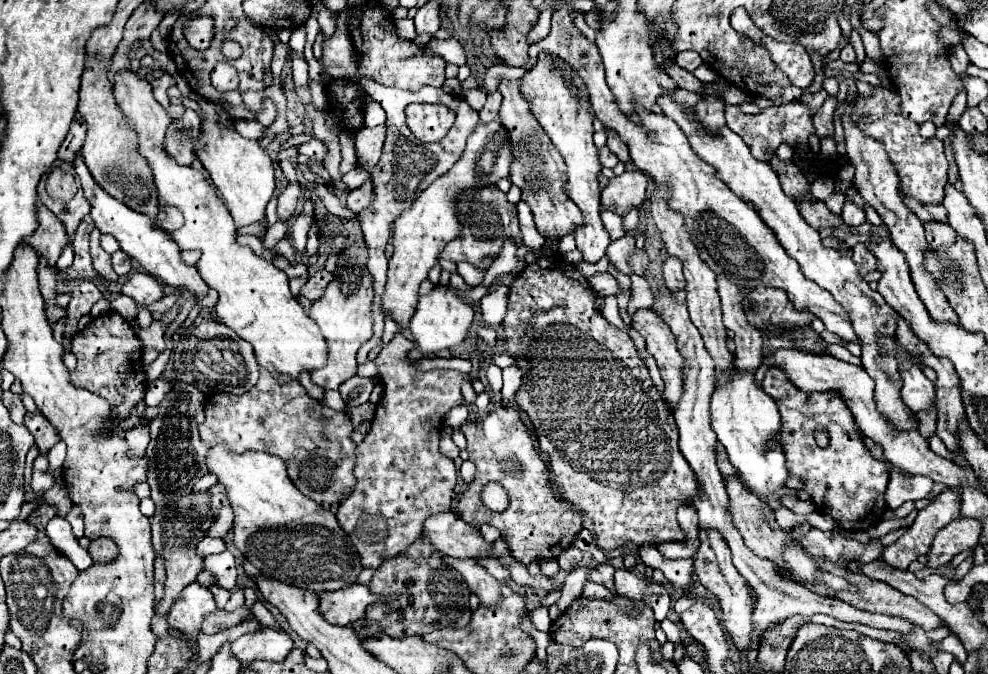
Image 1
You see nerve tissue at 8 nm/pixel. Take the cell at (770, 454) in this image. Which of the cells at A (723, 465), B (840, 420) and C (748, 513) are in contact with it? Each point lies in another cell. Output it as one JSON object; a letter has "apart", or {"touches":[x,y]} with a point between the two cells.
{"A":{"touches":[727,457]},"B":{"touches":[777,409]},"C":{"touches":[746,487]}}

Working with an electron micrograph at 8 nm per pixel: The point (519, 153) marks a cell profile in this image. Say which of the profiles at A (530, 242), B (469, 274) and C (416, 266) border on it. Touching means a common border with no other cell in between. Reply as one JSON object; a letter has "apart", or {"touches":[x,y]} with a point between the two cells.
{"A":{"touches":[535,225]},"B":"apart","C":{"touches":[509,144]}}

